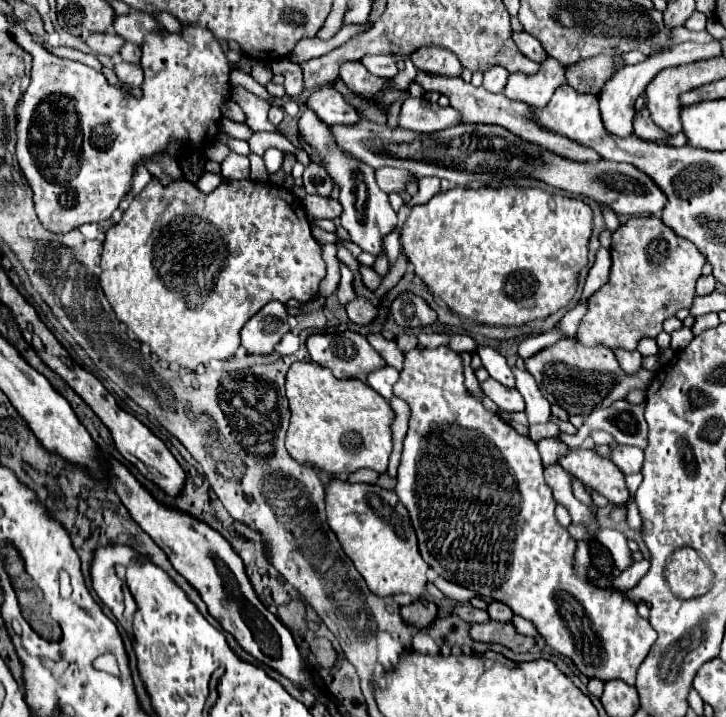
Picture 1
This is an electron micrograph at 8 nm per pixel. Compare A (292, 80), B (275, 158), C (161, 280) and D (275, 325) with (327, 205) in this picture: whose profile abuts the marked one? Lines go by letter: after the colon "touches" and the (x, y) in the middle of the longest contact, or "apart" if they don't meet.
A: apart
B: apart
C: touches (304, 208)
D: apart

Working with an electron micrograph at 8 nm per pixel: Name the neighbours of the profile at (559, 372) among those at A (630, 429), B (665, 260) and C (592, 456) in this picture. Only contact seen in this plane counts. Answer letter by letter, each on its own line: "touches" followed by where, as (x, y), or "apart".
A: touches (605, 407)
B: touches (593, 344)
C: apart

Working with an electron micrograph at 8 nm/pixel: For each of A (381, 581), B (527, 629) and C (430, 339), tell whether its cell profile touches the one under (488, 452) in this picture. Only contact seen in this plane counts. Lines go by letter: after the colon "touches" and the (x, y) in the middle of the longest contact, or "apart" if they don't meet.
A: touches (413, 529)
B: touches (530, 622)
C: touches (432, 348)

